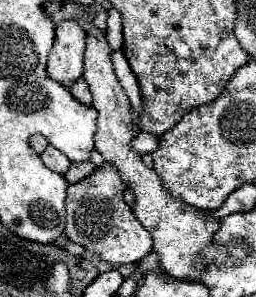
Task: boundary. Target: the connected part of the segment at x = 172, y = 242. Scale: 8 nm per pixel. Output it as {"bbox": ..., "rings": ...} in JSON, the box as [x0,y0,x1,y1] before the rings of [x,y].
{"bbox":[85,27,225,279],"rings":[[[91,27],[87,31],[87,47],[85,47],[85,81],[89,83],[91,95],[93,95],[93,107],[99,111],[97,119],[97,133],[95,133],[95,149],[103,155],[103,159],[111,165],[115,165],[125,179],[125,183],[135,191],[135,215],[141,221],[141,225],[151,233],[153,237],[153,249],[161,257],[161,267],[177,277],[177,279],[197,279],[201,271],[211,263],[225,263],[225,249],[211,245],[213,233],[219,227],[219,221],[205,215],[205,211],[195,209],[191,205],[185,205],[181,199],[171,197],[159,179],[159,175],[145,167],[141,163],[141,157],[137,157],[131,151],[131,139],[133,133],[127,129],[131,119],[131,107],[129,99],[123,93],[117,75],[113,71],[111,53],[105,33],[97,27]]]}

